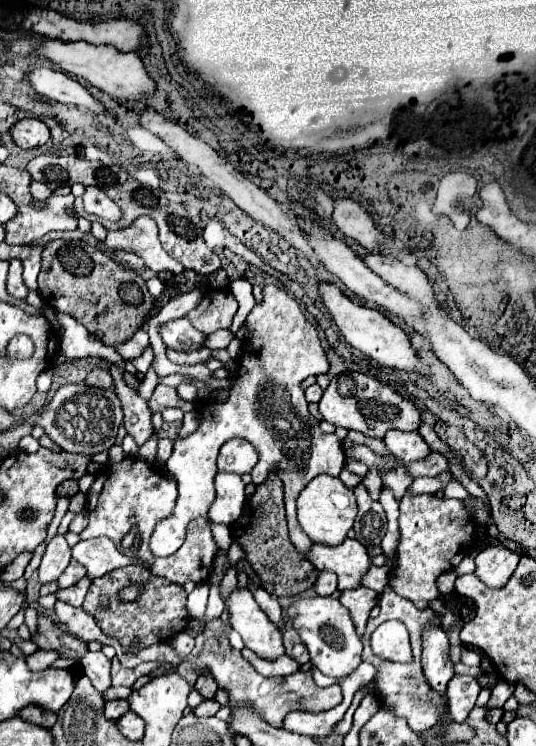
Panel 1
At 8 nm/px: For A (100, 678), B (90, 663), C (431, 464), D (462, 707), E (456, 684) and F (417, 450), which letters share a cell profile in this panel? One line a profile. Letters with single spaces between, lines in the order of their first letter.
A B
C
D E
F

